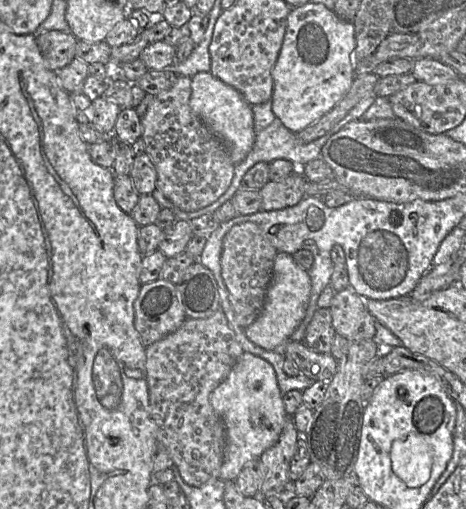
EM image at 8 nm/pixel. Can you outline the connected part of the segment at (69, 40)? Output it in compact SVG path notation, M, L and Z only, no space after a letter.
M47 31L37 37L44 61L52 71L59 71L76 57L78 39L69 31Z

